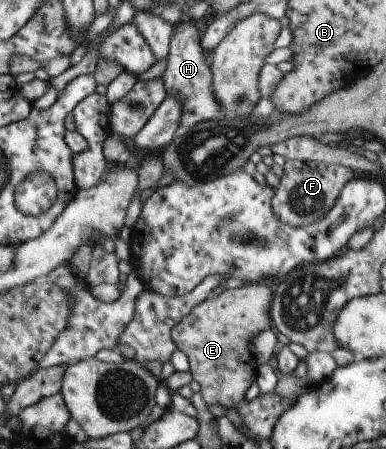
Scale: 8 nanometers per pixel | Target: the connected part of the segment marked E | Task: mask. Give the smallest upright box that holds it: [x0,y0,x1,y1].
[172,282,274,409]

